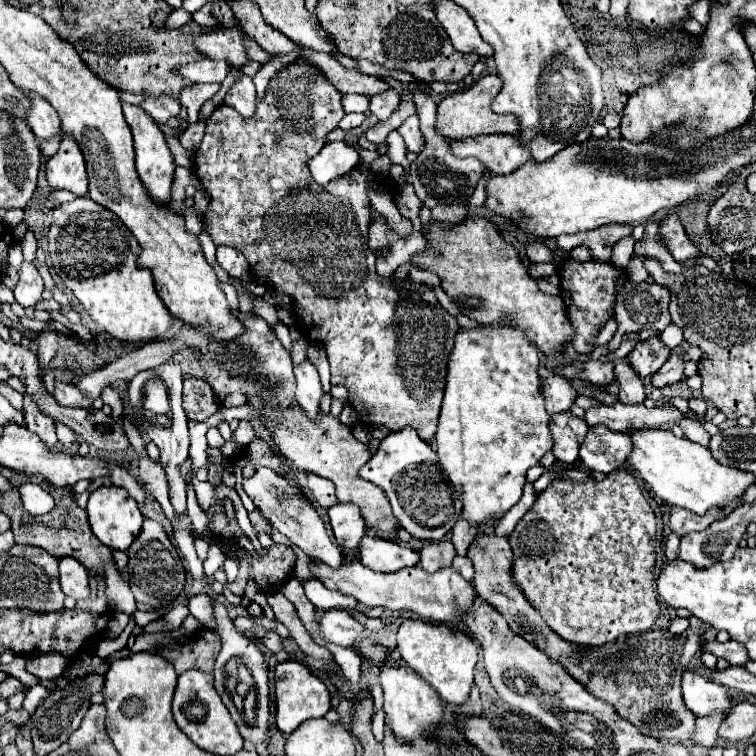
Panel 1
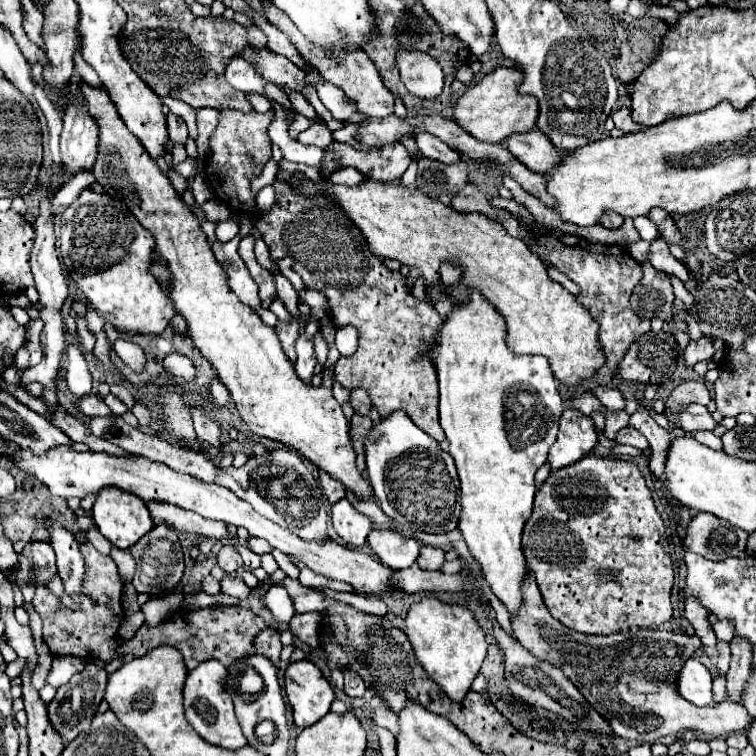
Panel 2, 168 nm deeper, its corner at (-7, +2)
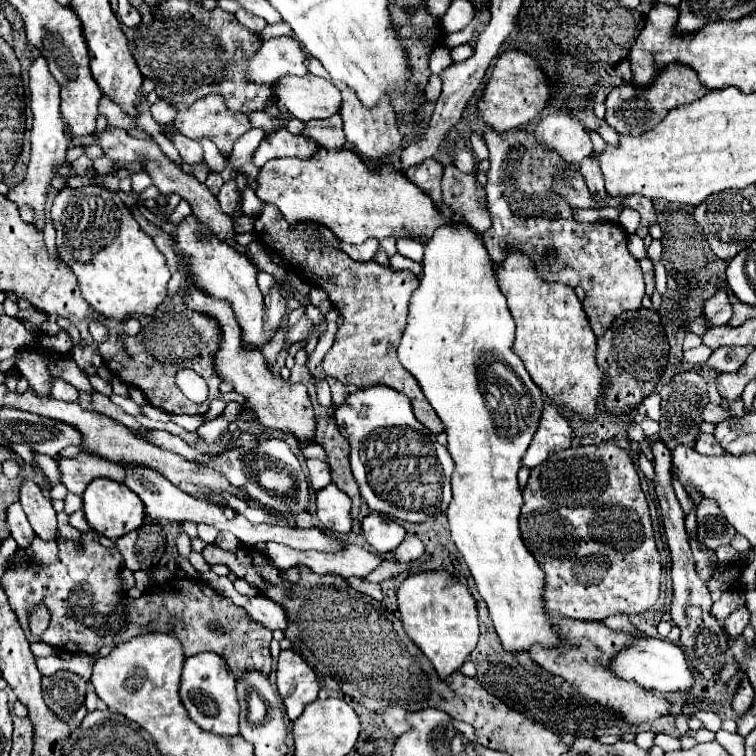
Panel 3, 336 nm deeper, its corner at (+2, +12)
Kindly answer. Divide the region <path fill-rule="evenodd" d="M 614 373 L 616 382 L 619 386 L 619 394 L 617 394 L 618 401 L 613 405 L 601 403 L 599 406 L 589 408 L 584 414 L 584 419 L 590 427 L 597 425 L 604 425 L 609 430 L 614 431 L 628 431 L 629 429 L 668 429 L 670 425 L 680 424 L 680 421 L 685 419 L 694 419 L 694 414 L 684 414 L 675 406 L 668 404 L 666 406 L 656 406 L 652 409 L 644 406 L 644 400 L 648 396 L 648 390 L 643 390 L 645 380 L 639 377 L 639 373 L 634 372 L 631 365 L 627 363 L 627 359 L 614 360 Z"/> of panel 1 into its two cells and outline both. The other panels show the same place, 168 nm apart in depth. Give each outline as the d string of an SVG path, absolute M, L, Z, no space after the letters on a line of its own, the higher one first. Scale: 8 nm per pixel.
M627 359L614 360L614 373L619 386L618 401L622 401L623 404L644 404L648 396L648 390L643 390L643 384L646 382L639 377L639 373L634 372Z
M617 401L611 406L601 403L589 408L584 419L590 427L604 425L609 430L623 432L629 429L668 429L670 425L679 425L685 419L694 419L694 414L684 414L671 404L650 409L644 404L623 404Z

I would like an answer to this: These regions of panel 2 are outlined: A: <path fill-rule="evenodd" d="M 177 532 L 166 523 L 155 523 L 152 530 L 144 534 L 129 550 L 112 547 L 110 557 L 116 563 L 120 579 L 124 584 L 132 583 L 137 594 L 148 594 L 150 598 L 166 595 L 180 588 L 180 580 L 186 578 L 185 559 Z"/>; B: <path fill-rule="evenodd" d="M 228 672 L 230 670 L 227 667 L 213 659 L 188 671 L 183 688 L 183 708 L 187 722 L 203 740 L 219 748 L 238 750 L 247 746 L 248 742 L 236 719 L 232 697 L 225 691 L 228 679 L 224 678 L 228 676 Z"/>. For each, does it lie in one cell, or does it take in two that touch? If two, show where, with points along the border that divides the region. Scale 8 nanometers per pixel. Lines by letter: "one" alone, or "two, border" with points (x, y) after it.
A: two, border (129, 550), (135, 562), (131, 582)
B: one

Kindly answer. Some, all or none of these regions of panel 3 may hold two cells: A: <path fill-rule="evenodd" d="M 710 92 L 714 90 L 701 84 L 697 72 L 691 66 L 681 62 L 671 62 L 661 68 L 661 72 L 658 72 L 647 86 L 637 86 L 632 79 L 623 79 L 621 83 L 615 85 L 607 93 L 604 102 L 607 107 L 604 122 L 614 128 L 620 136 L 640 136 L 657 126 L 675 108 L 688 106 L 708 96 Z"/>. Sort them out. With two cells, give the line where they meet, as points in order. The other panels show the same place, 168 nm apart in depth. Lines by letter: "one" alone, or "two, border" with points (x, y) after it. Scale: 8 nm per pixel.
A: one

